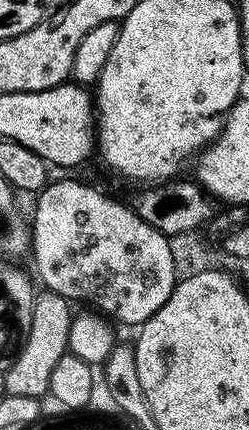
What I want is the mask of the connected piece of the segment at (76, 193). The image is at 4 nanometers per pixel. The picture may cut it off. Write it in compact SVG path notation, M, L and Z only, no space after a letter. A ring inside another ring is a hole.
M49 181L39 191L40 214L32 214L32 254L36 258L36 270L43 285L58 292L73 304L89 302L93 311L107 316L113 323L139 328L143 326L166 300L170 300L177 279L171 256L169 238L158 228L146 224L131 205L119 202L84 182Z

